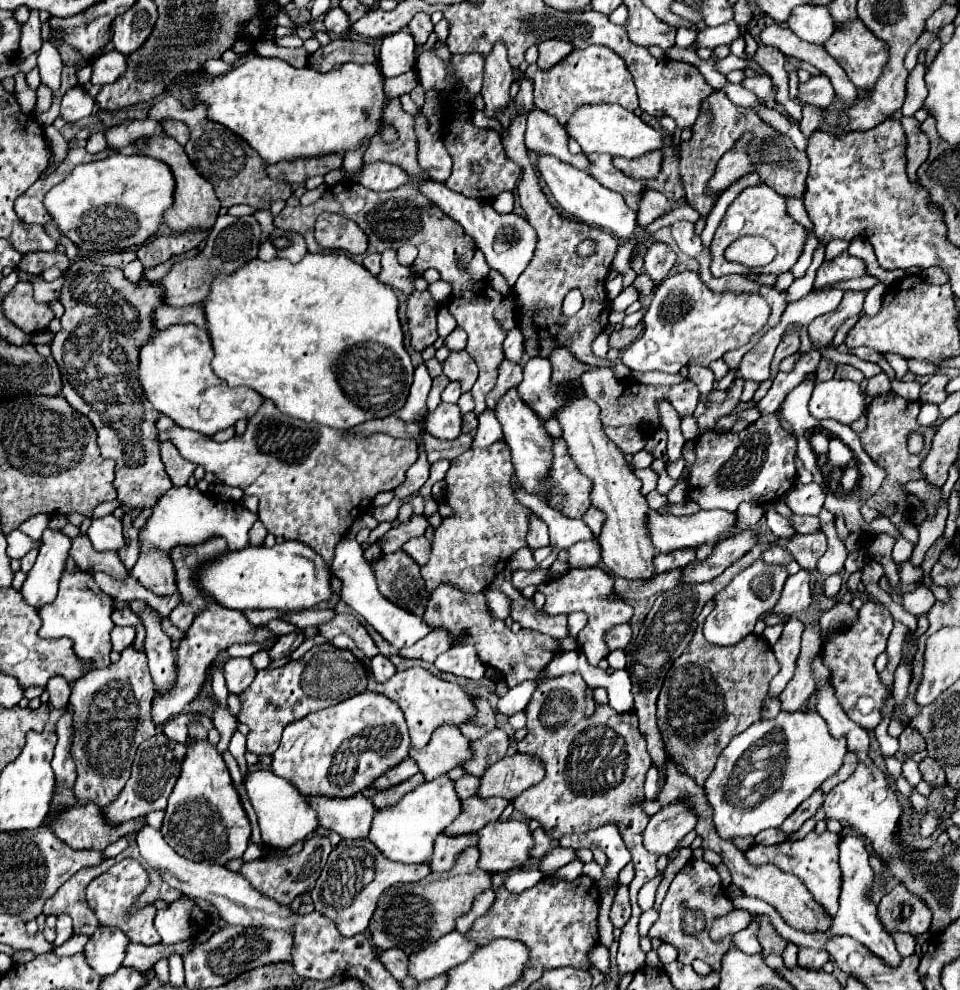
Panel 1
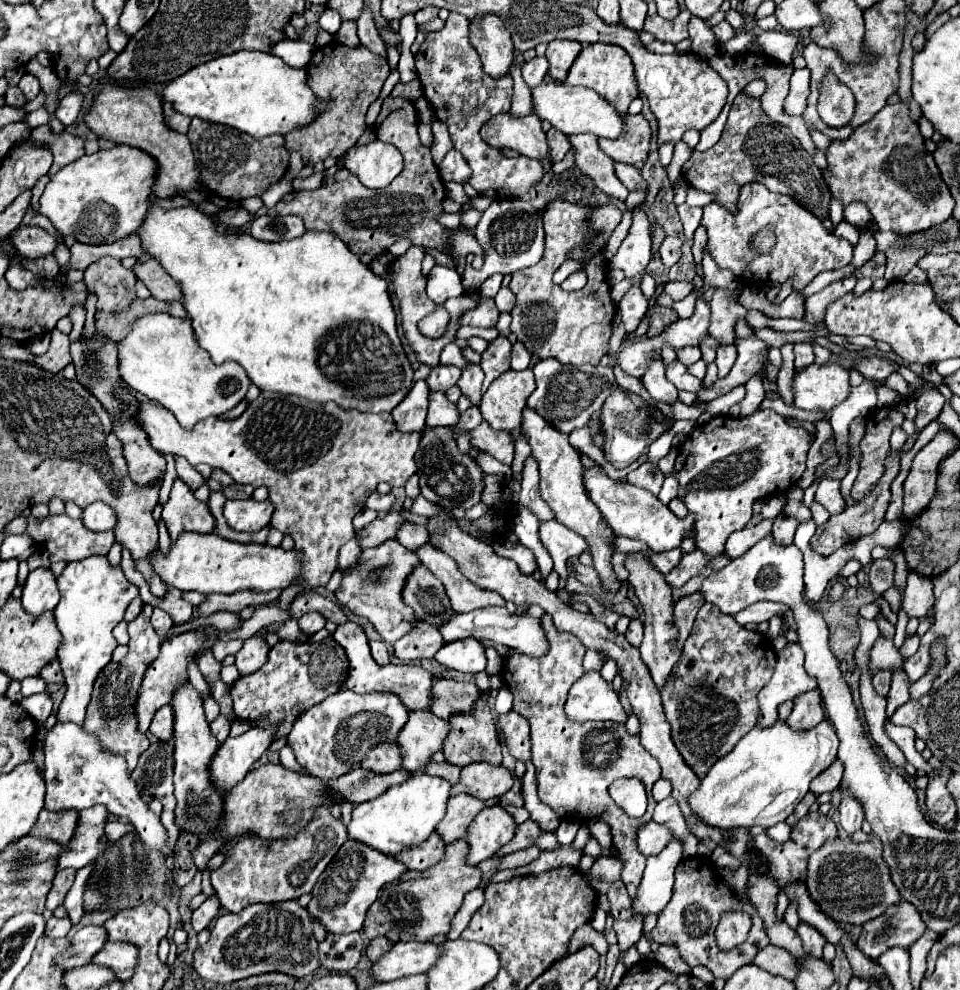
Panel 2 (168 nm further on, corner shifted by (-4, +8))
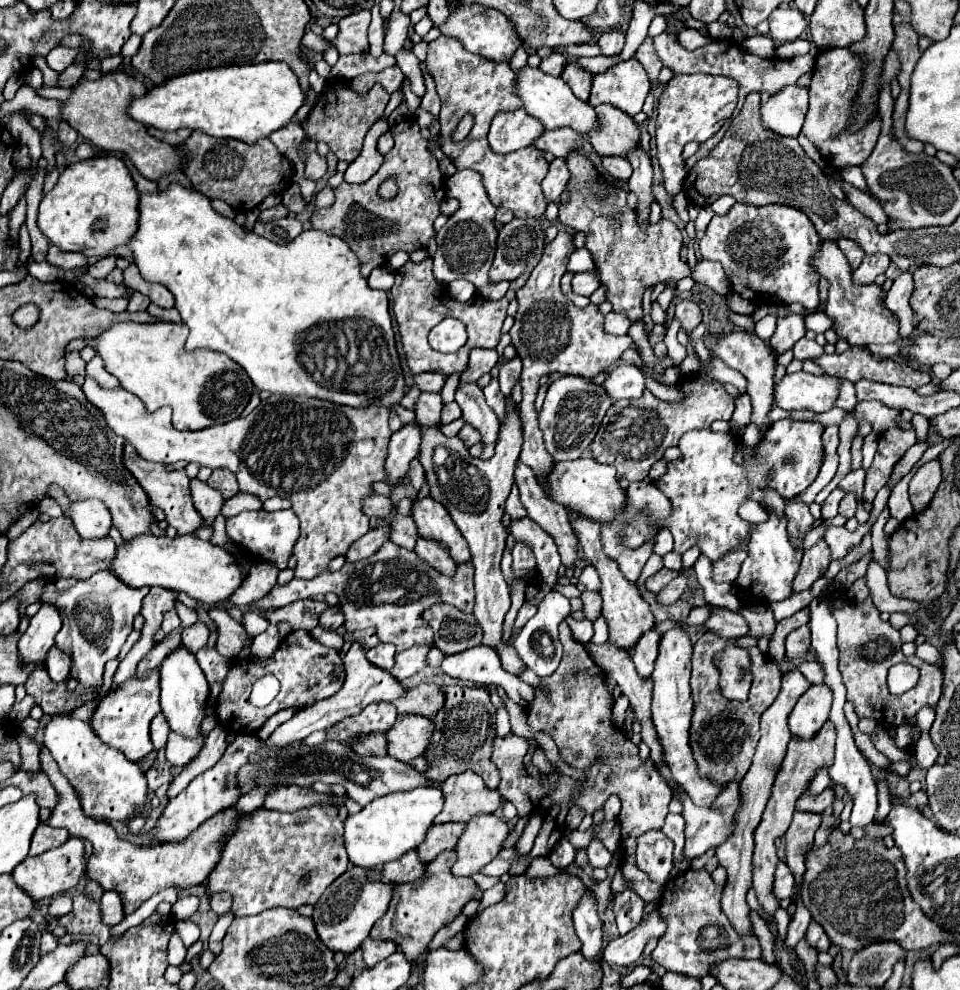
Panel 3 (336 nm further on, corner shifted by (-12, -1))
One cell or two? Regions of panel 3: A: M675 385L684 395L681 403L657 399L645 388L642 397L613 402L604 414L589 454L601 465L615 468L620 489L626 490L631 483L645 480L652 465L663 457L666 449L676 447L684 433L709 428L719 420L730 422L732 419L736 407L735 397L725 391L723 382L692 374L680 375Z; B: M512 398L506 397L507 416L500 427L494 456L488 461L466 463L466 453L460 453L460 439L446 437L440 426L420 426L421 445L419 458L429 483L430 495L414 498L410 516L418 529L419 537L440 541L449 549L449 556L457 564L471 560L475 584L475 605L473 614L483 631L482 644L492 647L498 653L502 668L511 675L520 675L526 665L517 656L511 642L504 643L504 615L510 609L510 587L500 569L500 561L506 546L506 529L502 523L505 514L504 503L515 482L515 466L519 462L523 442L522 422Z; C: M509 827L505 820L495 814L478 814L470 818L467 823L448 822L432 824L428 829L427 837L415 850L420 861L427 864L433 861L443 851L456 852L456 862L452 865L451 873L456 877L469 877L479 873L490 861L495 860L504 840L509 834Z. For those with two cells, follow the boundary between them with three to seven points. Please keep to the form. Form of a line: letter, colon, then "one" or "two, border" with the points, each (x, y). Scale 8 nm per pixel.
A: one
B: two, border (429, 496), (432, 496), (447, 510), (455, 527), (468, 545), (470, 558)
C: two, border (466, 823), (459, 836), (453, 849)

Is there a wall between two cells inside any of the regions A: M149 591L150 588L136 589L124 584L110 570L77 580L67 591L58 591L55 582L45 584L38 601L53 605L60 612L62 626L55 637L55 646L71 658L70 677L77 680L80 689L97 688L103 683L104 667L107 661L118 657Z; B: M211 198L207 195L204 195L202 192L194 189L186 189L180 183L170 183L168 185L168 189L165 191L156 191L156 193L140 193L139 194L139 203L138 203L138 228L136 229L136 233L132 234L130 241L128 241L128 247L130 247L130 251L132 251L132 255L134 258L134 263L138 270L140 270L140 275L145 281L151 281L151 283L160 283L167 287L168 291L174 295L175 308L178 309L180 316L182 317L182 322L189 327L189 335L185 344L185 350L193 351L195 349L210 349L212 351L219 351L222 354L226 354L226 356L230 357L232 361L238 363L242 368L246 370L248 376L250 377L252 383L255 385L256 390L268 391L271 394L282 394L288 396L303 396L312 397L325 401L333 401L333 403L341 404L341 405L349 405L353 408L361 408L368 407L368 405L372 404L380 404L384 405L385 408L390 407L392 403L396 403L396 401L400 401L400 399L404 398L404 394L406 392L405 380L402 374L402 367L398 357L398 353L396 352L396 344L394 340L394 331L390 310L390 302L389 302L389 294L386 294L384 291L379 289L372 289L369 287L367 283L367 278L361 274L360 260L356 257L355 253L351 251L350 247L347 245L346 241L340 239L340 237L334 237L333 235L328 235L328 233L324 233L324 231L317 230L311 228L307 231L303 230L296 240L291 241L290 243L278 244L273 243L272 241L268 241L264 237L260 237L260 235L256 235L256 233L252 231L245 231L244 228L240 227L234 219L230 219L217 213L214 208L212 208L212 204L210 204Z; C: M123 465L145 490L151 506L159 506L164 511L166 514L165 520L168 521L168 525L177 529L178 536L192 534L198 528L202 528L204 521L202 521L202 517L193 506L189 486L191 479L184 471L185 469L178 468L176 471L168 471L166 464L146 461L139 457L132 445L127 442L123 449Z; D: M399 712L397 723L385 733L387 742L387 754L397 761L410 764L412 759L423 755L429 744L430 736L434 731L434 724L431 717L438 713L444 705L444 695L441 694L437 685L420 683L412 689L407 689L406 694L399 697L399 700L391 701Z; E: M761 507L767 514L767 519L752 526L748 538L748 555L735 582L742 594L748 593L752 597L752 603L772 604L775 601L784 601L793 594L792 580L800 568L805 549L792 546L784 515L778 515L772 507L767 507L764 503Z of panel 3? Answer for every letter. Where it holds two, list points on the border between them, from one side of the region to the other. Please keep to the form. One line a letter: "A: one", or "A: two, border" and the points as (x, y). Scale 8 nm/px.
A: one
B: one
C: one
D: two, border (399, 714), (411, 712), (430, 718)
E: one

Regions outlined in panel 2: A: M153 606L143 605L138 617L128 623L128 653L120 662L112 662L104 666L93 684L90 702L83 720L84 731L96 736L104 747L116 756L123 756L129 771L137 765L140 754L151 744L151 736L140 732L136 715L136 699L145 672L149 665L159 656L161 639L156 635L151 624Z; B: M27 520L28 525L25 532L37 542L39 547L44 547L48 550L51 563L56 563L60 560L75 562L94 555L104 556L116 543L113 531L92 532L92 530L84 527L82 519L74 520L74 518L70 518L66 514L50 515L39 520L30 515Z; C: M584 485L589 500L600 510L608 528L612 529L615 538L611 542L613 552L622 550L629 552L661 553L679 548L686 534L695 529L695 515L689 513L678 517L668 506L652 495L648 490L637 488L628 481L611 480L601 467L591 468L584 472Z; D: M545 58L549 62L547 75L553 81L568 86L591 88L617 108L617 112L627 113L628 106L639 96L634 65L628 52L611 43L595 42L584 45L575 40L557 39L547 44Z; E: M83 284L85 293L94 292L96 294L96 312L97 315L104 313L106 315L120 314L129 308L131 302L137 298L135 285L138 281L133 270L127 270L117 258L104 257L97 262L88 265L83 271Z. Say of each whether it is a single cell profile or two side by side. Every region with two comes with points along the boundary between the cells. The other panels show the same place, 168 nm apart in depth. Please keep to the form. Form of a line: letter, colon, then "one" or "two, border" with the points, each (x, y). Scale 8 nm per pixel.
A: one
B: one
C: two, border (615, 536), (625, 535), (642, 541), (650, 548), (650, 551)
D: two, border (584, 45), (571, 64), (560, 82)
E: one

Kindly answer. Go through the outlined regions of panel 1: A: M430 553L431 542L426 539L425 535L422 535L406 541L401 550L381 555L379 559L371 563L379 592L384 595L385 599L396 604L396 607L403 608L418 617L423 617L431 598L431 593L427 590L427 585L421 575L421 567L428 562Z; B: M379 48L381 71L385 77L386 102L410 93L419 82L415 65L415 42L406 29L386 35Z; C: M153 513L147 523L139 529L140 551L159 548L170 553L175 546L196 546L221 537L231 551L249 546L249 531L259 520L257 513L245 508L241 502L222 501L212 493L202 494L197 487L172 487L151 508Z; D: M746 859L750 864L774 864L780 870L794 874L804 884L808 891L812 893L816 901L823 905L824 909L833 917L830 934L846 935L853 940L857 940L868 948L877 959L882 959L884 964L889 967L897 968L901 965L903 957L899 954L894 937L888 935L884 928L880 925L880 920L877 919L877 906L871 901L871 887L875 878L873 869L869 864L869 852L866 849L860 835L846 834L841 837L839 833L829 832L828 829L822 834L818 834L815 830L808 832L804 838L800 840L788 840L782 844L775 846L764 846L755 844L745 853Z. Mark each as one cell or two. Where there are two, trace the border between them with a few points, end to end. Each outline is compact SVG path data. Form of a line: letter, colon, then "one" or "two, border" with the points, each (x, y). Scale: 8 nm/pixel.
A: two, border (401, 548), (410, 557), (420, 567)
B: two, border (414, 70), (408, 69), (399, 75), (385, 77)
C: one
D: two, border (841, 837), (838, 845), (838, 868), (842, 875), (838, 908), (834, 917)

